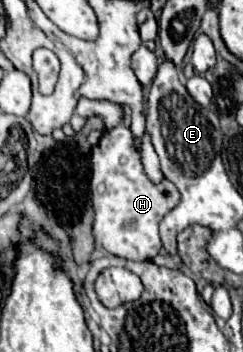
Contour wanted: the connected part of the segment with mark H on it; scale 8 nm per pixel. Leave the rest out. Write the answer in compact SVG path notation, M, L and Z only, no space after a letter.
M125 124L107 130L101 140L93 146L93 176L91 176L91 194L93 194L93 208L95 208L95 226L93 236L99 246L103 246L109 254L127 260L151 260L161 252L161 238L159 238L159 222L163 216L179 202L177 188L163 180L159 186L151 184L151 180L143 172L141 156L133 148L133 134Z

